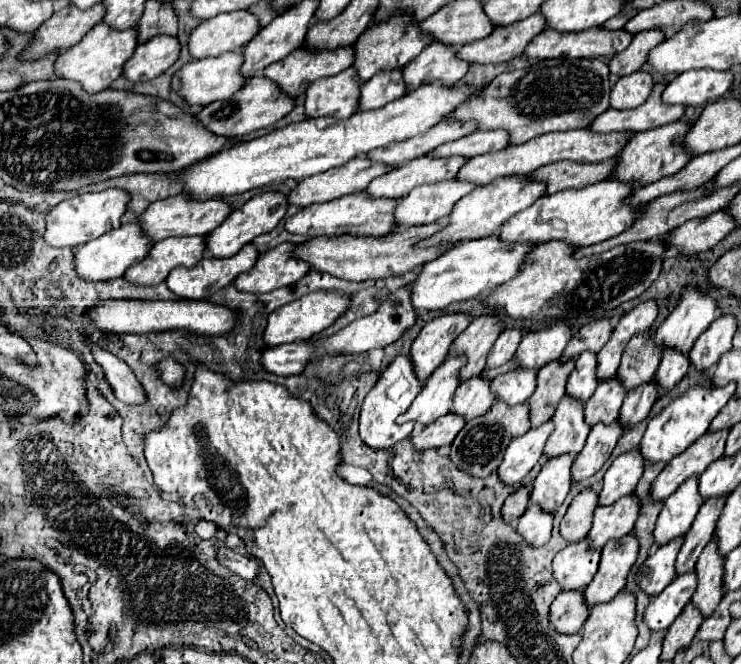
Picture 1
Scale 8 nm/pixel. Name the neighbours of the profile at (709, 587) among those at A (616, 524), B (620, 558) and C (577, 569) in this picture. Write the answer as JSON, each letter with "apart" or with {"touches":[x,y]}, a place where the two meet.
{"A":"apart","B":"apart","C":"apart"}

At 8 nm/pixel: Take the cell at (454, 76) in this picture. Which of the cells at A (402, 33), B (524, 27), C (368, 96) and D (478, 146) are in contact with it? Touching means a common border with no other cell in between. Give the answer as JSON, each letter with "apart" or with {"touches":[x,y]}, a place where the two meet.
{"A":{"touches":[418,54]},"B":{"touches":[462,58]},"C":{"touches":[404,80]},"D":"apart"}

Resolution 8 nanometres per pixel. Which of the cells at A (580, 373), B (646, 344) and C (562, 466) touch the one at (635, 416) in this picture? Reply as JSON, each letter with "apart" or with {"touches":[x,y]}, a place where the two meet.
{"A":"apart","B":{"touches":[640,385]},"C":"apart"}

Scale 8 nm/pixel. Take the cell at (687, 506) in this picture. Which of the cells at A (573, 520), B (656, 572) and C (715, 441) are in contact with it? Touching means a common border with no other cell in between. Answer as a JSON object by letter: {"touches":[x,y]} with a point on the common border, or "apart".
{"A":"apart","B":{"touches":[669,541]},"C":{"touches":[680,485]}}

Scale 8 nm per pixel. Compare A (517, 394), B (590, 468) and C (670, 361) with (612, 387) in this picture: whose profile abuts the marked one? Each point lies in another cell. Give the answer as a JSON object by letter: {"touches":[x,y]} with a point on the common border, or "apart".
{"A":"apart","B":{"touches":[604,423]},"C":"apart"}

